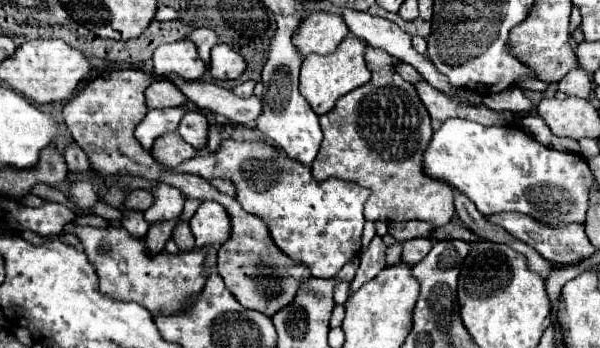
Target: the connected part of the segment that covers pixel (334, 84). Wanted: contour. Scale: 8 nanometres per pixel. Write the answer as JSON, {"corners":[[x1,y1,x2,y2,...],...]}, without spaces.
{"corners":[[347,37,343,39,343,43,337,47,337,51,329,53,329,55,317,55,311,53,303,59,301,65,301,79,299,79,299,91,301,95,307,99,307,103,311,105,311,109,317,115,323,115,327,111,333,109,335,101,343,95,349,93,357,87,367,85,367,81,371,81,371,71,367,67,365,61,365,51,367,51,367,43,363,39,357,37]]}

